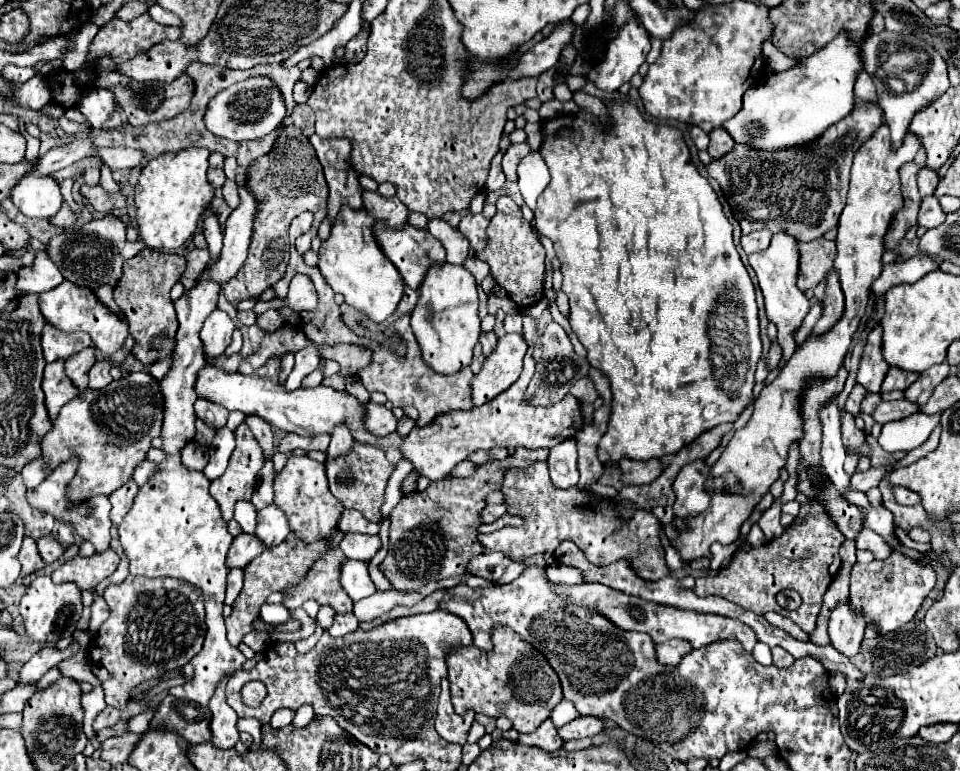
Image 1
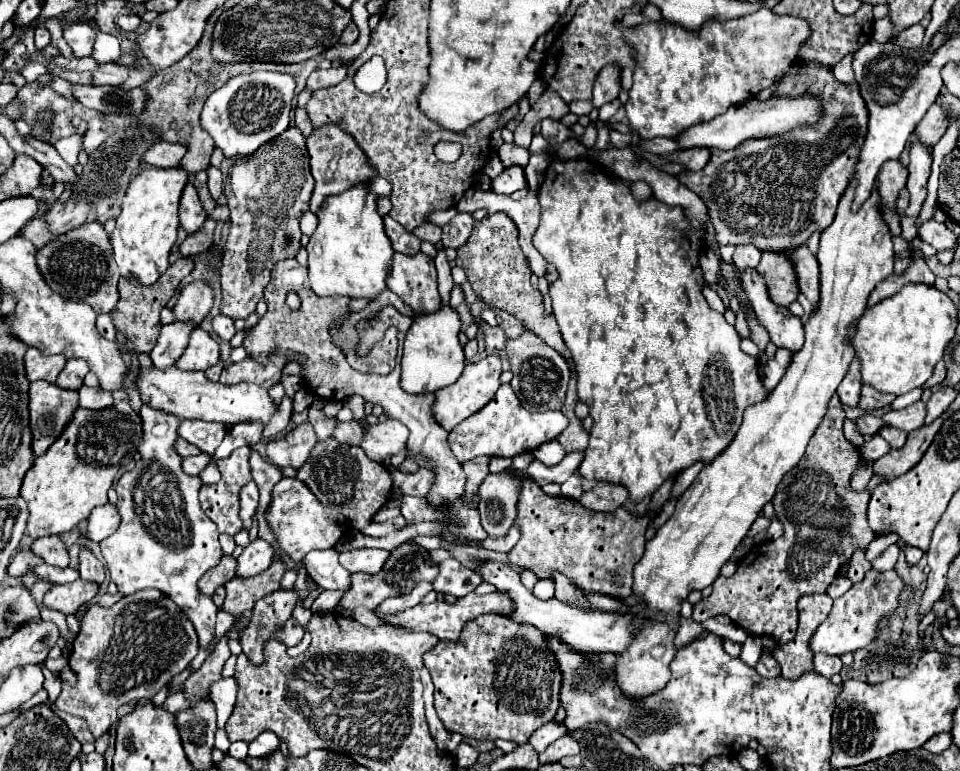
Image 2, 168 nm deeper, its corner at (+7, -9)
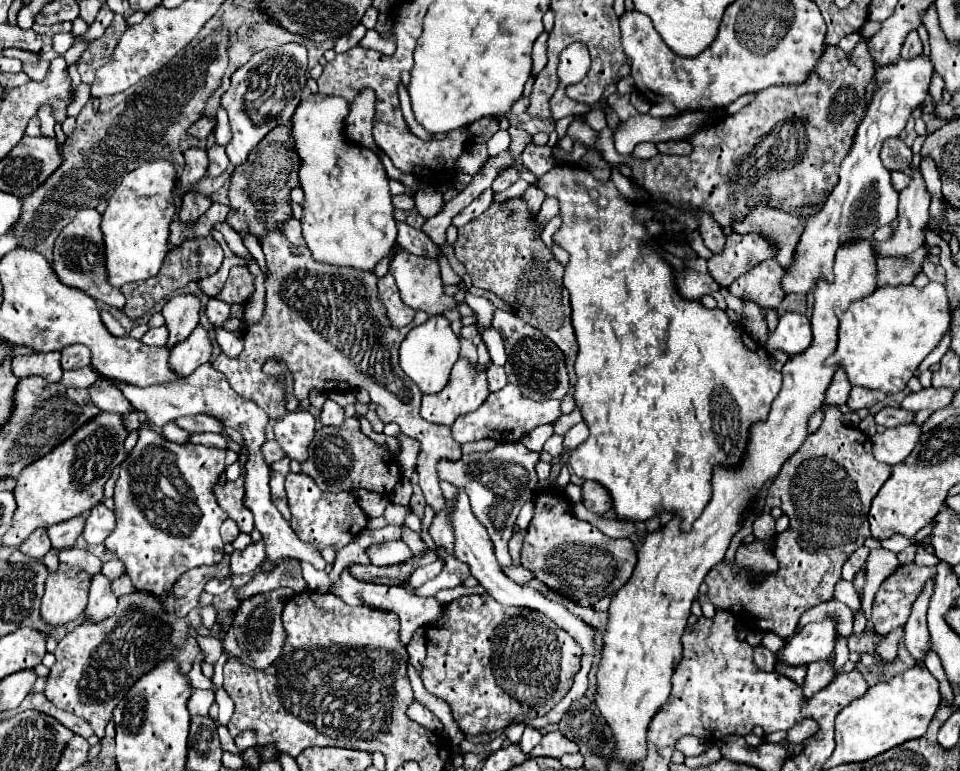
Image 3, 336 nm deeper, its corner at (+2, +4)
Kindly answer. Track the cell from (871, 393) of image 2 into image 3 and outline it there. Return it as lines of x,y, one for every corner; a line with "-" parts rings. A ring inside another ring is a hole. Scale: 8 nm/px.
860,385
852,387
850,391
850,399
848,399
848,407
850,409
864,409
864,407
872,407
880,401
884,401
886,395
874,389
860,389

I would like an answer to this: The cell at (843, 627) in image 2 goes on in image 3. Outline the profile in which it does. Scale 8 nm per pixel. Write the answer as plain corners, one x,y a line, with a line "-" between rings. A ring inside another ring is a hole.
826,617
820,623
808,623
780,649
778,661
786,665
808,665
826,659
832,655
838,639
840,633
836,617

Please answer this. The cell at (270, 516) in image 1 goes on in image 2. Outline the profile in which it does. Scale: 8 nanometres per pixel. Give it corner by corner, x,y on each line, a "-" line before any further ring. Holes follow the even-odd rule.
257,538
255,542
251,542
247,548
243,548
241,556
237,558
237,578
251,578
261,574
263,570
267,570
271,566
271,558
273,558
273,548
269,542

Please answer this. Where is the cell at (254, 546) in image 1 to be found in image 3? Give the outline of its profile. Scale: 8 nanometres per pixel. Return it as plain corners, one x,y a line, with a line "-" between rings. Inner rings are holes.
224,555
224,559
210,567
194,567
180,575
176,581
172,595
160,597
168,611
174,611
176,615
184,617
190,609
194,609
200,603
200,593
204,591
204,585
208,579
224,579
230,575
230,555
-
176,599
176,601
174,601

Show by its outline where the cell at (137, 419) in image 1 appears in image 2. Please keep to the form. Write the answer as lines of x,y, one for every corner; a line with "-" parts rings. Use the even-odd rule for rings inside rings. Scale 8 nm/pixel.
127,400
101,412
77,408
75,418
61,438
43,456
35,458
23,478
19,496
27,502
29,510
25,536
37,540
41,536
69,532
81,520
87,520
93,508
107,504
107,490
117,470
137,454
141,434
141,418

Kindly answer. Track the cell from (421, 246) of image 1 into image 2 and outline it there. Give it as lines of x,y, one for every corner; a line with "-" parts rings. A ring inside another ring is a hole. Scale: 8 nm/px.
423,252
415,254
415,256
403,256
403,254
393,254
393,266
391,266
391,274
387,276
387,288
391,292
395,292
407,306
411,306
413,314
431,314
439,310
439,292
437,292
437,270
435,264
429,256
425,256

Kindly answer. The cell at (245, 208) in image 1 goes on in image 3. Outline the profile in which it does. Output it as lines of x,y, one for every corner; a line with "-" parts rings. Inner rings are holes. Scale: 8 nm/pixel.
178,293
172,299
168,299
168,303
162,309
166,327
170,331
168,347
186,339
194,331
194,327
200,321
200,309
202,303
194,293

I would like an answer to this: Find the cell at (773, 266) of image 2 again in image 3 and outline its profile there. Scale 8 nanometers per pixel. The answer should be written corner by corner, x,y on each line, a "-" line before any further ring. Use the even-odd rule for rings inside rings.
776,259
762,261
756,269
744,273
730,285
730,293
736,297
748,297
760,303
764,309
778,307
786,293
780,289
780,277
784,277
784,269

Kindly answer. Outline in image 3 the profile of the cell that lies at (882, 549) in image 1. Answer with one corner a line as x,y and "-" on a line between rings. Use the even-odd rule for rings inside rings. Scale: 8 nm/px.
878,547
878,549
872,549
872,551
870,551
870,555
868,555
868,559
866,559
864,565
866,565
866,585
864,585
862,607
864,607
866,617
868,617
878,587
882,585
882,581
884,581
886,577
890,577
890,575
896,571
896,567
898,567
900,563
898,563
896,553

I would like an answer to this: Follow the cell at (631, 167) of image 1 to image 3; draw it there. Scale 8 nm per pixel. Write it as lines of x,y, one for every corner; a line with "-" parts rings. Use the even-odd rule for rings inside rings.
566,165
566,171
548,171
538,181
540,181
540,189
548,197
556,197
560,201
562,225
554,233
554,243
558,247
566,249
570,255
570,261
566,265
566,273
564,273
564,287
570,293
572,325
576,331
578,347
580,347
578,357
576,357
576,365
574,365
576,375
578,375
574,399
576,399
578,407
582,409
584,421
590,427
590,437
572,451
570,465
578,477
594,479
610,491
618,519
646,521
654,515
660,515
662,511
672,511
672,513
680,513
682,529
690,531
690,523
696,517
700,517
706,503
710,501
710,493
712,493
710,479
712,479
714,465
718,465
718,463
736,465
736,461
742,459
744,449
746,449
746,441
748,441
748,427
752,425
752,421
756,423
768,415
770,403
780,393
782,375
770,367
770,357
764,351
764,347
760,343
756,343
748,333
744,333
742,327
732,323
722,309
706,309
700,301
688,301
688,299
680,297
680,293
676,293
676,281
672,281
674,267
664,259
664,255
660,251
650,247
650,243
654,243
656,239
652,235
648,235
646,225
636,219
636,215
634,215
636,205
630,199
626,199
616,189
616,185
612,181
600,183
590,171
586,171
582,167
574,167
574,165

